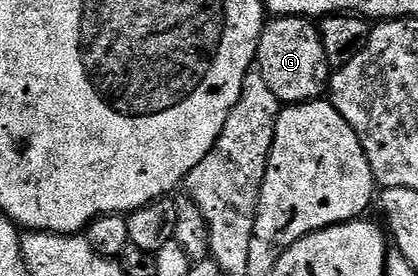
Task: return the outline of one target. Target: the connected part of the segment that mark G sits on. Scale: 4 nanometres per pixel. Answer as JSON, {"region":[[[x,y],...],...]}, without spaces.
{"region":[[[276,16],[268,19],[259,39],[257,71],[263,75],[280,105],[320,99],[329,84],[329,67],[318,27],[310,19],[301,16]]]}

